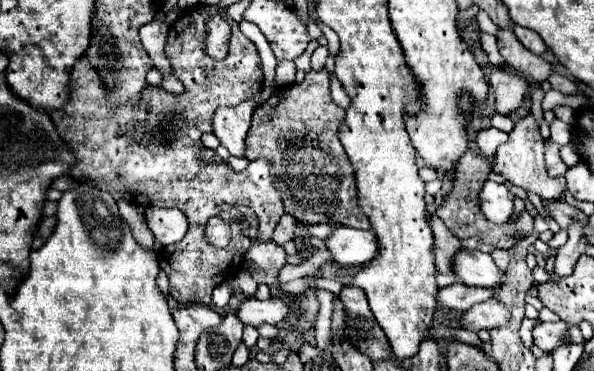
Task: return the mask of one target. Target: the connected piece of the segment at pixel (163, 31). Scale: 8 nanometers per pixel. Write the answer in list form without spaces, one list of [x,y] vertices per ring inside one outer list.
[[[156,19],[156,21],[152,21],[140,29],[142,45],[144,45],[146,53],[150,55],[150,59],[154,61],[154,67],[160,71],[162,79],[172,73],[172,65],[164,53],[168,31],[170,31],[170,25],[166,19]]]

